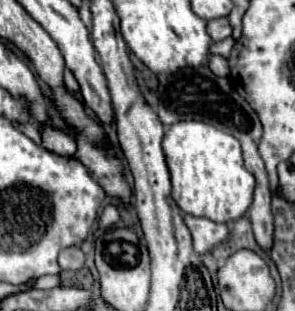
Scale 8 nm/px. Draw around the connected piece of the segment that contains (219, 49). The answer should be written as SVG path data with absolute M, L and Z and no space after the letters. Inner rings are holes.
M233 37L226 38L221 42L213 42L209 47L209 52L214 55L220 55L225 58L228 58L230 56L234 44L235 39Z

